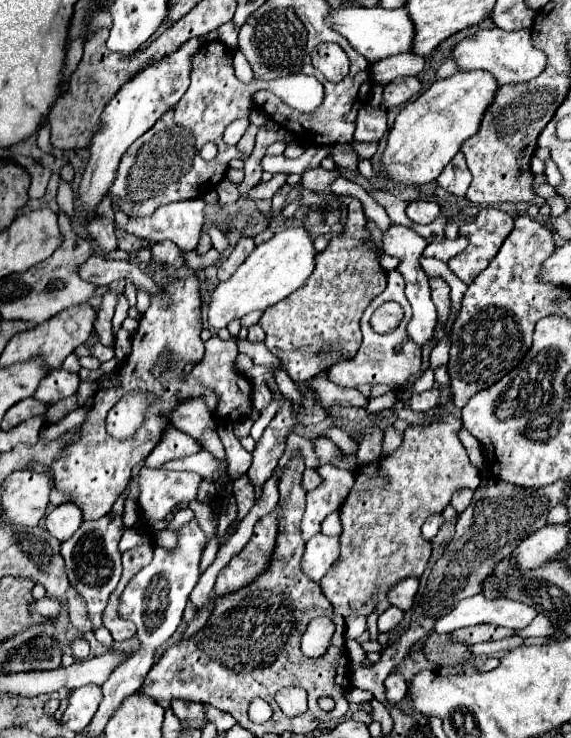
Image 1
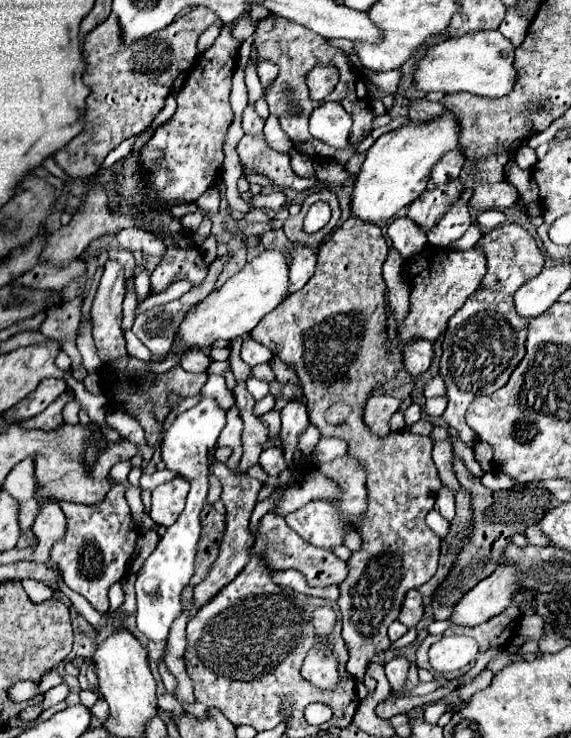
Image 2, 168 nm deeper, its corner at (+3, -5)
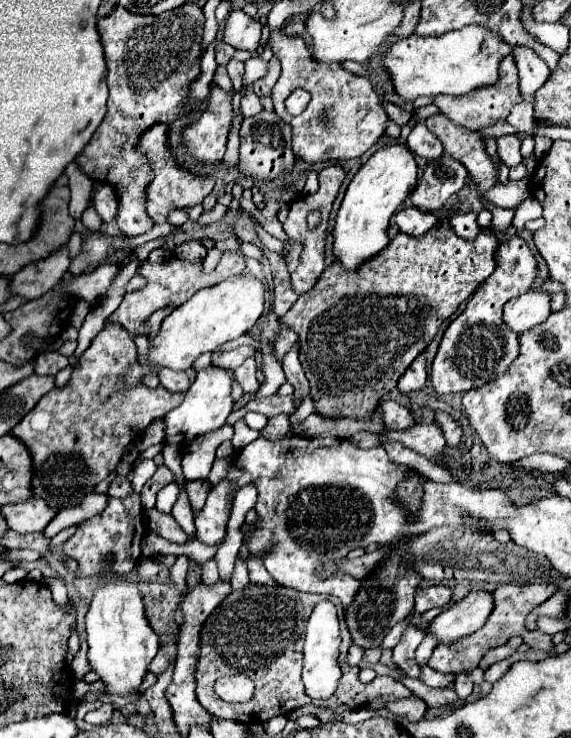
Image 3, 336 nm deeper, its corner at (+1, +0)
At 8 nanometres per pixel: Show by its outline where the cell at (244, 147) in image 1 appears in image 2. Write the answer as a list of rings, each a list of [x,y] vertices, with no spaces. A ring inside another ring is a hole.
[[[243,136],[237,146],[237,152],[245,168],[271,178],[279,188],[307,192],[319,186],[317,178],[297,176],[291,168],[291,156],[269,148],[263,136]]]

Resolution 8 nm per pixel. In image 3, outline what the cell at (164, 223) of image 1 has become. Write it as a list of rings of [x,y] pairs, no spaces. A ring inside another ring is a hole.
[[[63,247],[51,257],[31,263],[23,267],[17,275],[13,275],[9,281],[9,291],[27,301],[39,299],[63,279],[67,269],[69,269],[69,251],[67,247]]]

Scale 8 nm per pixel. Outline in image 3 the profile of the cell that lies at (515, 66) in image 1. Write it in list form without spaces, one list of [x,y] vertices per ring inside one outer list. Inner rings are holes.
[[[467,25],[463,29],[447,31],[435,37],[411,35],[401,39],[383,53],[381,65],[389,73],[395,93],[405,101],[415,101],[421,95],[465,95],[475,87],[495,83],[499,61],[509,53],[511,45],[507,45],[499,35],[485,31],[485,27]]]

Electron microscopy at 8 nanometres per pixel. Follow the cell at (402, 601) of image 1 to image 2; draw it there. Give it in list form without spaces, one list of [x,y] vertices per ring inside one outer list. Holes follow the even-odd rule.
[[[409,590],[405,594],[405,600],[401,604],[401,612],[399,612],[399,622],[403,622],[405,626],[415,626],[423,616],[423,600],[421,594],[417,590]]]

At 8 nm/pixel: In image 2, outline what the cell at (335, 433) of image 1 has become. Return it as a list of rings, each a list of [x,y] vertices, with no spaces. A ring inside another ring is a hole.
[[[311,424],[311,426],[303,432],[303,436],[301,436],[301,440],[299,440],[299,446],[301,446],[303,454],[311,454],[311,452],[315,450],[315,446],[319,444],[319,440],[321,440],[321,434],[319,434],[319,430]]]

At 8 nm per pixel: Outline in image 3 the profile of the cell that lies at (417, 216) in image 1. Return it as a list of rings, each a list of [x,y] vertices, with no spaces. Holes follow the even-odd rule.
[[[443,153],[435,161],[427,163],[415,191],[411,193],[411,201],[421,211],[439,211],[445,201],[455,195],[465,183],[465,167],[451,155]]]

